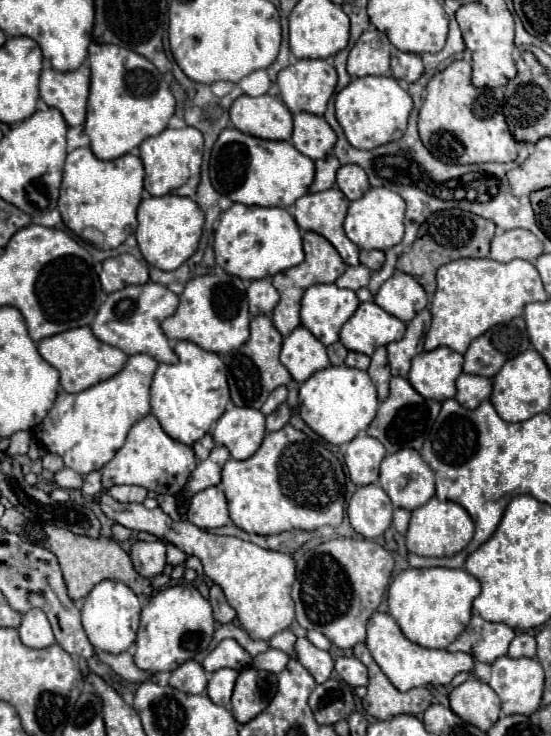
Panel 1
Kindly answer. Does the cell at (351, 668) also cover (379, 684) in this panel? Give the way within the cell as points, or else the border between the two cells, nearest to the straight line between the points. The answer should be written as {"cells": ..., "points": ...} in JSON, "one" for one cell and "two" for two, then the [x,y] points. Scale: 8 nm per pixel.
{"cells":"two","points":[[352,656],[362,661],[362,663],[364,663],[364,665],[366,665],[366,667],[368,668],[369,683],[367,686]]}

